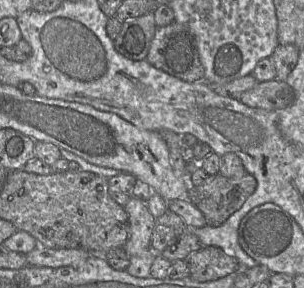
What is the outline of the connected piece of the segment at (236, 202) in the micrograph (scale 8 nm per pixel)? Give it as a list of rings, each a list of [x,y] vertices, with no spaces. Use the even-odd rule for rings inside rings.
[[[247,172],[241,178],[217,174],[201,185],[190,186],[187,199],[202,212],[206,225],[218,227],[242,207],[256,186],[256,179]]]

